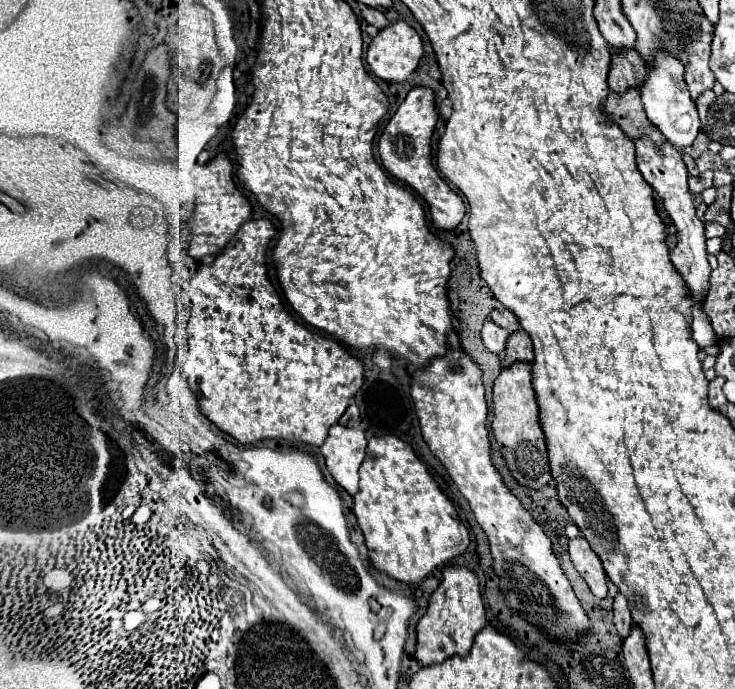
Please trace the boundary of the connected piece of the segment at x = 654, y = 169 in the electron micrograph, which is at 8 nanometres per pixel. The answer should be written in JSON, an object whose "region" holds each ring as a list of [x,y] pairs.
{"region":[[[638,139],[636,141],[636,161],[638,171],[642,173],[644,181],[662,197],[666,211],[670,213],[678,233],[678,243],[670,253],[670,259],[676,267],[676,271],[684,277],[688,289],[692,291],[692,299],[700,301],[708,293],[708,277],[710,277],[710,265],[708,265],[708,253],[706,253],[706,237],[704,237],[704,223],[696,217],[692,193],[688,191],[688,169],[682,161],[682,155],[676,147],[670,143],[664,143],[662,147],[656,147],[650,139]]]}

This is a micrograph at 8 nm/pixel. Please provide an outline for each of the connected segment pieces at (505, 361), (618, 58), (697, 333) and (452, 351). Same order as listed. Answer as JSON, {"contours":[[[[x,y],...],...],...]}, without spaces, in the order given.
{"contours":[[[[522,329],[514,331],[508,337],[508,343],[506,343],[504,353],[500,355],[500,361],[502,361],[502,367],[508,367],[508,365],[512,365],[516,361],[532,363],[534,361],[534,351],[532,351],[530,335],[526,331],[522,331]]],[[[630,49],[628,53],[612,55],[612,69],[608,75],[608,85],[614,93],[624,93],[624,89],[640,87],[648,79],[648,71],[640,55]]],[[[696,303],[694,309],[692,309],[692,339],[698,343],[700,349],[706,349],[710,345],[716,343],[716,333],[712,331],[712,325],[710,325],[710,319],[706,317],[706,313],[702,311],[702,305]]],[[[448,345],[442,357],[434,357],[426,367],[420,367],[414,373],[410,395],[414,399],[424,441],[444,463],[460,493],[468,499],[476,521],[490,539],[494,571],[496,575],[502,575],[500,589],[506,603],[550,637],[572,641],[582,637],[590,629],[590,619],[560,569],[558,557],[552,551],[552,541],[522,503],[508,493],[508,487],[490,461],[486,429],[488,409],[478,363],[460,347]]]]}

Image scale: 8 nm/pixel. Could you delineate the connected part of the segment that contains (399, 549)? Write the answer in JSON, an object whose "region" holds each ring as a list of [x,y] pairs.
{"region":[[[392,435],[372,437],[368,441],[366,457],[360,465],[360,489],[354,495],[354,515],[358,519],[358,527],[364,533],[368,555],[374,567],[404,583],[420,583],[438,565],[462,555],[470,545],[468,529],[460,521],[458,511],[448,495],[442,493],[424,463],[416,457],[414,449]]]}

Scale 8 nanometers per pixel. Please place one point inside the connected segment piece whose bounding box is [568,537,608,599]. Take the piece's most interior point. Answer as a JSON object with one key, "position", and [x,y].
{"position":[586,562]}

